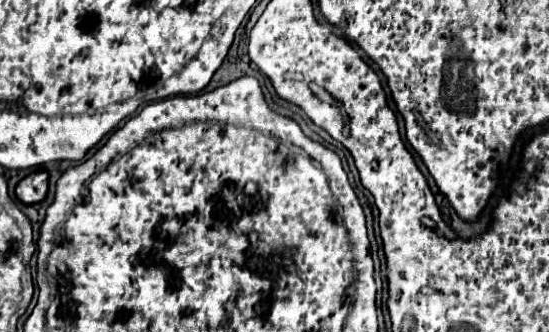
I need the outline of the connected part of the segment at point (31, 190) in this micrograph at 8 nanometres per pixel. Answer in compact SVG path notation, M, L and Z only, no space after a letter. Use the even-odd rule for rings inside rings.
M45 170L31 172L17 184L17 198L25 204L41 202L47 196L47 180L49 176Z

